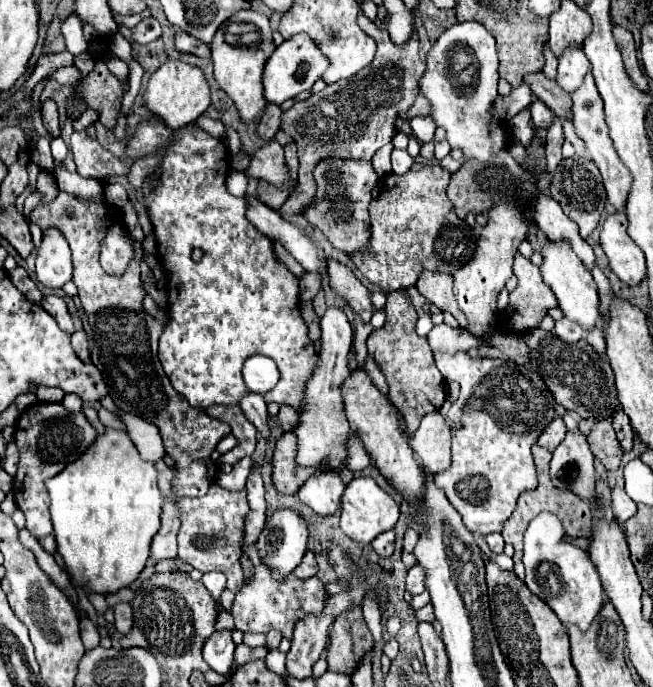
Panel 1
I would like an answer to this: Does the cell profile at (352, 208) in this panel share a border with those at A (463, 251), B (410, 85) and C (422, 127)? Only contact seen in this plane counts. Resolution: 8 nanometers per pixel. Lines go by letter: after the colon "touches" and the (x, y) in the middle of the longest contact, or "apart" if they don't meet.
A: touches (369, 220)
B: touches (316, 180)
C: apart

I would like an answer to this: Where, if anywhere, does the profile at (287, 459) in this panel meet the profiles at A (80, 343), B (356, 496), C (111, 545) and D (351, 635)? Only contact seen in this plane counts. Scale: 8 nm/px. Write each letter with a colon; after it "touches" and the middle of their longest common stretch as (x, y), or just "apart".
A: apart
B: apart
C: apart
D: apart

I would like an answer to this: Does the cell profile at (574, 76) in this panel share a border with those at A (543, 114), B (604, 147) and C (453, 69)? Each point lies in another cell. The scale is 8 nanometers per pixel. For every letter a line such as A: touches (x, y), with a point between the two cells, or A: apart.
A: apart
B: touches (582, 81)
C: apart

